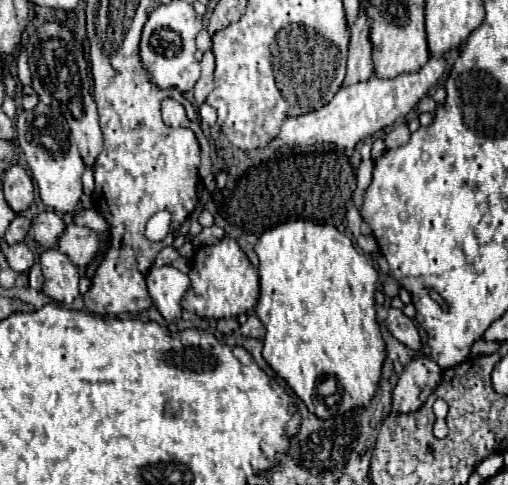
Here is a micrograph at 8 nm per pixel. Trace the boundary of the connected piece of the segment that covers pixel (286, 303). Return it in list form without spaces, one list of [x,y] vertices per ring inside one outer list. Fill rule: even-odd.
[[[288,221],[288,223],[282,223],[282,225],[262,233],[262,237],[258,239],[258,245],[256,245],[256,255],[260,259],[260,299],[258,299],[258,305],[256,305],[256,315],[260,317],[262,325],[266,327],[262,357],[292,387],[292,391],[304,401],[308,411],[312,415],[316,415],[318,419],[332,419],[332,417],[344,415],[348,411],[364,411],[366,405],[372,401],[376,389],[378,389],[380,377],[382,377],[382,365],[384,365],[384,359],[386,359],[386,343],[382,339],[382,331],[380,331],[380,325],[376,321],[374,293],[376,293],[378,273],[376,273],[372,261],[366,255],[358,253],[354,249],[350,237],[340,233],[336,227],[316,225],[316,223],[310,223],[310,221]]]

